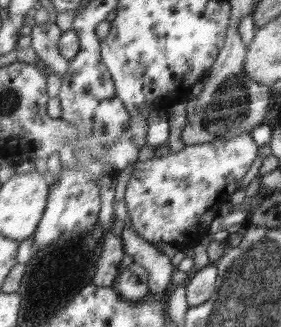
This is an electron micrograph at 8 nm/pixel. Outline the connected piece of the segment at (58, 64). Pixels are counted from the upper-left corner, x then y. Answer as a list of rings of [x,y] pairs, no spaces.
[[[50,20],[46,23],[33,23],[30,35],[31,48],[37,54],[36,56],[43,61],[46,67],[62,76],[63,79],[68,71],[69,60],[63,58],[57,48],[61,33],[59,27]]]

